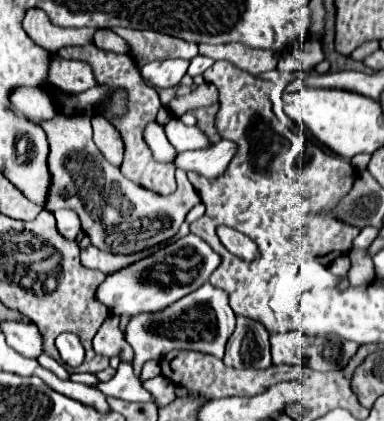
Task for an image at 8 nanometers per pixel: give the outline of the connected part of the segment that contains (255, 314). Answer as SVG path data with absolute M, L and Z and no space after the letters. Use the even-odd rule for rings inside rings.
M214 62L204 80L214 84L220 92L220 110L216 112L218 134L232 140L238 150L230 162L230 168L222 178L206 180L202 174L188 172L188 179L202 202L206 204L204 216L190 224L190 232L200 236L222 256L220 268L210 276L210 284L224 290L230 298L230 306L238 316L260 322L270 334L294 330L294 312L282 308L282 276L286 276L286 262L294 256L314 258L324 266L344 256L352 248L352 240L358 236L358 228L344 224L332 216L320 216L318 212L332 208L356 180L356 170L350 160L340 156L306 158L306 142L294 130L282 130L274 116L270 102L272 82L260 80L234 68L230 62ZM298 146L304 146L302 152ZM224 224L240 230L258 244L258 260L244 262L220 250L216 228ZM276 296L276 310L270 306Z

